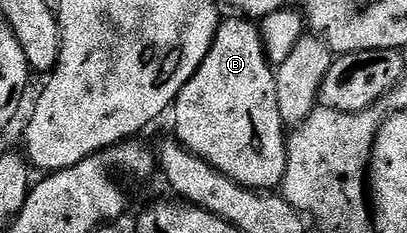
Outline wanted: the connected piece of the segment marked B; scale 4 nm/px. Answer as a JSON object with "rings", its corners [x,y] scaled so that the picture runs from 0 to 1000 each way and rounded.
{"rings":[[[582,82],[592,86],[536,99],[533,159],[523,167],[509,249],[435,412],[430,584],[462,652],[477,652],[489,682],[506,687],[528,734],[548,742],[580,790],[624,815],[681,815],[700,760],[710,674],[705,536],[686,489],[681,433],[681,335],[651,240],[639,116],[619,82]]]}

